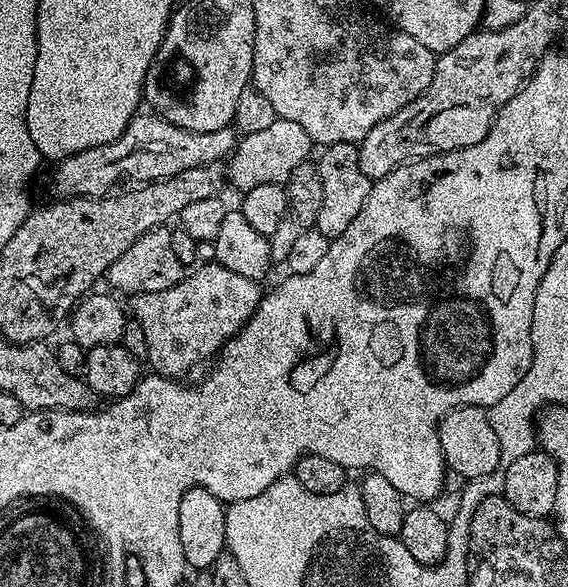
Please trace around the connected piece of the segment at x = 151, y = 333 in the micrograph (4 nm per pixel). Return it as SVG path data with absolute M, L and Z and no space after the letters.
M216 261L192 269L173 288L134 295L133 318L145 328L150 369L164 378L182 379L182 374L189 373L202 358L218 355L224 344L239 333L259 307L260 297L260 283L229 272Z

